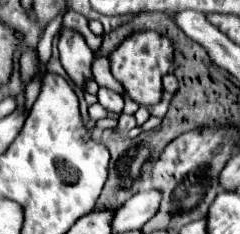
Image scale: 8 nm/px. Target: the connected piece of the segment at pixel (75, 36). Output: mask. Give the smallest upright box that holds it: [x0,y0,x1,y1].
[59,28,93,86]

